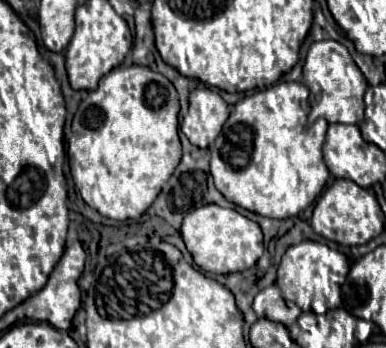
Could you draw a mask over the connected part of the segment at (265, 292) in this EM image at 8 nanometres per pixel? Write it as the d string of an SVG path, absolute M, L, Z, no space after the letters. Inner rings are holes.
M276 285L262 289L255 296L252 307L258 318L278 321L278 323L284 323L286 327L290 327L302 313L302 309L296 307L296 303L284 301L284 297Z

